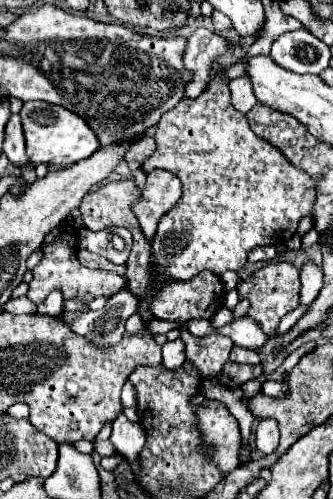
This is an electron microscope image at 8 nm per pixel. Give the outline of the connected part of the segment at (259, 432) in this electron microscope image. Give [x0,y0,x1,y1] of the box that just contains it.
[256,419,278,455]

